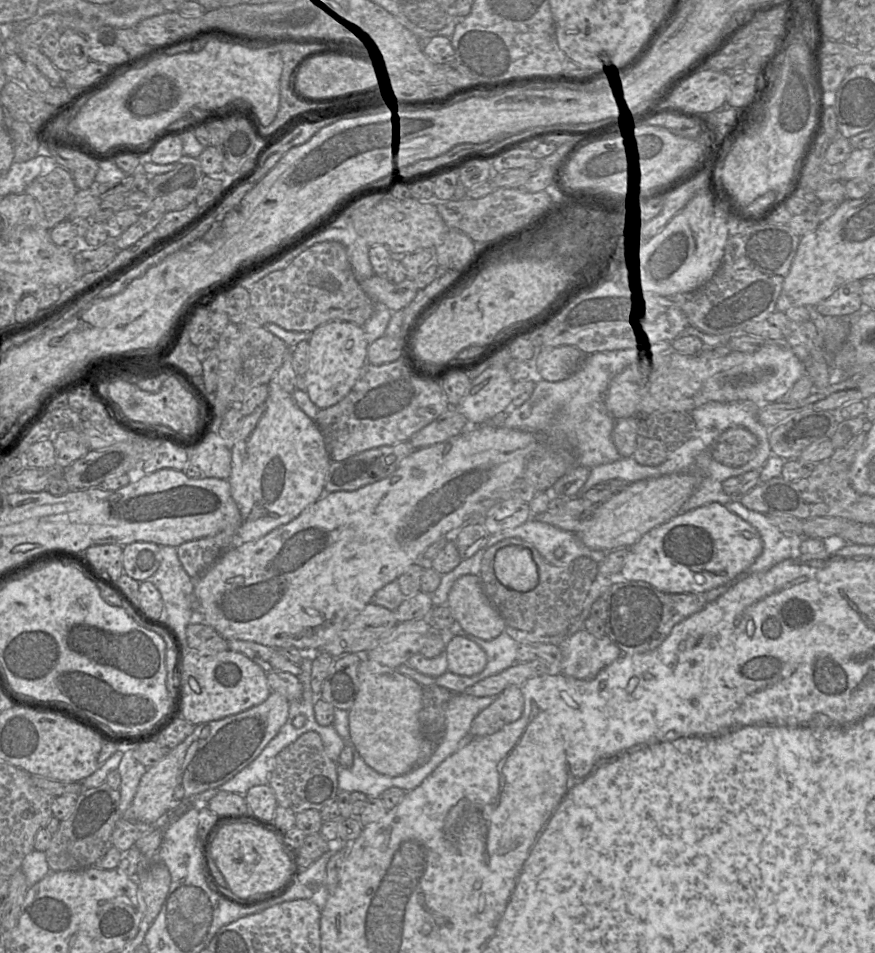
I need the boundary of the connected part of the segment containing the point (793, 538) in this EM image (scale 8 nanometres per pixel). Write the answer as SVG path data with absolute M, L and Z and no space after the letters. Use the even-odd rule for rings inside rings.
M741 501L725 505L732 513L752 525L760 534L763 551L750 572L764 572L784 560L800 560L802 536L782 532L765 514L745 507Z

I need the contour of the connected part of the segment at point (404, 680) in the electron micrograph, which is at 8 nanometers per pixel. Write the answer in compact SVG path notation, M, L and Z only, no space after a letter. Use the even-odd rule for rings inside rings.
M365 653L354 654L358 658L357 670L359 671L361 689L353 707L348 711L350 742L356 754L375 771L387 776L406 774L425 763L435 749L435 746L424 736L420 722L424 687L398 672L397 669L370 660L364 655Z

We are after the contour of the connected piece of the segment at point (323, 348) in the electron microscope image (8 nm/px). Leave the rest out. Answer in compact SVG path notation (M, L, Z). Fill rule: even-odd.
M333 321L317 327L307 342L303 390L319 409L334 406L349 394L356 383L361 369L367 363L370 343L365 338L362 326L347 321Z

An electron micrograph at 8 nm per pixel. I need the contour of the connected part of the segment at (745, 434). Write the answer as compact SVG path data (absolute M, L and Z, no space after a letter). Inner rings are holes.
M734 427L723 432L709 447L716 462L729 467L739 467L754 458L758 447L756 436L744 427Z

